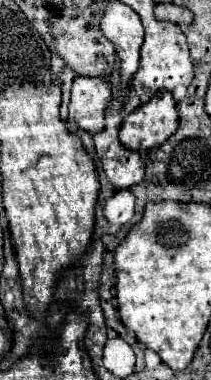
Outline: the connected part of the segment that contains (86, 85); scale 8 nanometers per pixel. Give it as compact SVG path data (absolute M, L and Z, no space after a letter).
M77 76L71 88L67 124L83 128L91 136L105 126L105 110L111 100L111 84L89 76Z

